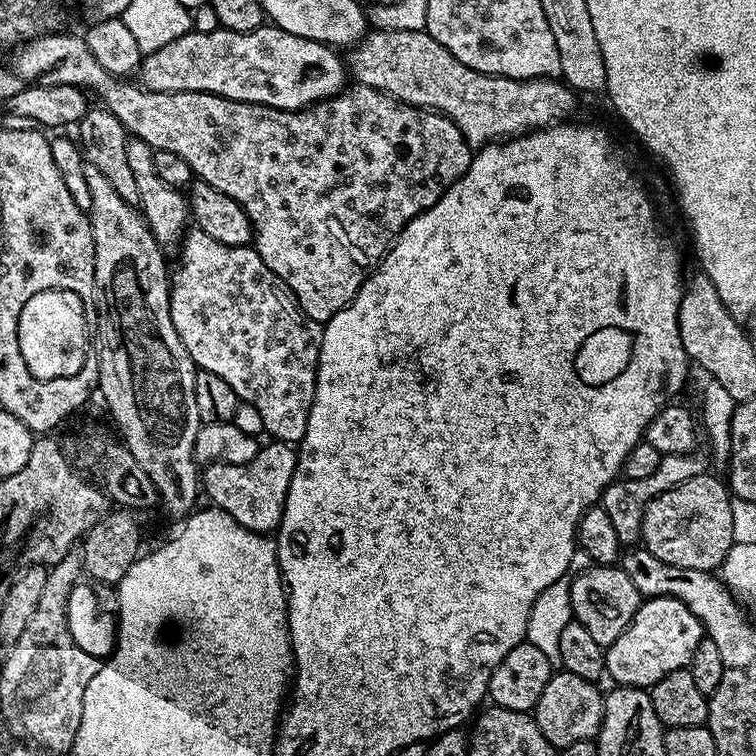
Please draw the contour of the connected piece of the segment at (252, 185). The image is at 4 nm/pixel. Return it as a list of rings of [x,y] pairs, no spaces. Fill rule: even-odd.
[[[61,30],[51,36],[40,36],[36,40],[26,40],[15,49],[16,57],[10,61],[10,67],[17,76],[24,79],[25,85],[41,84],[42,86],[74,86],[82,88],[89,93],[101,96],[103,107],[108,108],[122,122],[122,126],[128,131],[129,137],[146,142],[155,151],[170,151],[182,158],[183,162],[191,170],[193,177],[205,180],[214,190],[222,190],[222,194],[230,194],[234,202],[238,202],[246,210],[246,214],[252,223],[252,234],[254,237],[254,247],[256,253],[286,282],[296,298],[296,303],[301,310],[307,314],[311,320],[327,322],[331,316],[338,314],[356,297],[358,290],[366,282],[366,278],[380,265],[380,259],[388,253],[393,240],[400,235],[400,231],[407,226],[418,214],[422,214],[445,192],[450,185],[458,182],[462,174],[470,166],[474,155],[468,139],[454,126],[454,122],[449,116],[444,116],[441,112],[433,112],[426,108],[416,108],[412,104],[404,104],[400,100],[395,100],[393,96],[387,96],[384,92],[374,90],[365,84],[353,83],[345,87],[344,91],[332,96],[329,100],[324,100],[321,104],[313,104],[311,108],[302,108],[298,112],[290,110],[278,110],[270,106],[261,104],[251,104],[250,102],[238,102],[237,100],[227,100],[221,96],[215,96],[209,92],[151,92],[149,88],[141,86],[128,78],[112,76],[98,63],[98,58],[90,54],[88,41],[83,35],[67,36],[67,31]]]

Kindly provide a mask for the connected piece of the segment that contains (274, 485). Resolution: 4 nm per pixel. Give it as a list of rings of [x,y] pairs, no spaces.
[[[268,442],[260,449],[260,453],[245,464],[209,464],[202,472],[202,492],[209,496],[211,503],[221,508],[234,522],[246,526],[251,532],[271,533],[279,529],[280,519],[284,513],[286,494],[290,490],[290,478],[294,478],[297,449],[283,442]]]

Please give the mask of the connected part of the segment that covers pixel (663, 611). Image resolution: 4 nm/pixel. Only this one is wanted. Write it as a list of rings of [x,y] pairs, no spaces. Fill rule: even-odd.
[[[654,596],[645,599],[626,626],[626,630],[622,630],[622,634],[613,644],[607,645],[604,654],[607,679],[612,679],[611,683],[616,686],[651,689],[653,684],[666,678],[666,674],[679,668],[687,668],[688,663],[694,658],[694,650],[698,650],[698,642],[705,639],[705,636],[704,625],[682,601],[676,600],[673,596]]]

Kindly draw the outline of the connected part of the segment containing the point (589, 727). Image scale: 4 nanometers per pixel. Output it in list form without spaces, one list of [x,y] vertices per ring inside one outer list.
[[[560,670],[552,675],[546,690],[542,690],[542,698],[538,698],[534,709],[536,724],[556,749],[570,746],[570,742],[596,740],[599,737],[604,721],[605,693],[599,692],[596,687],[591,680]]]

